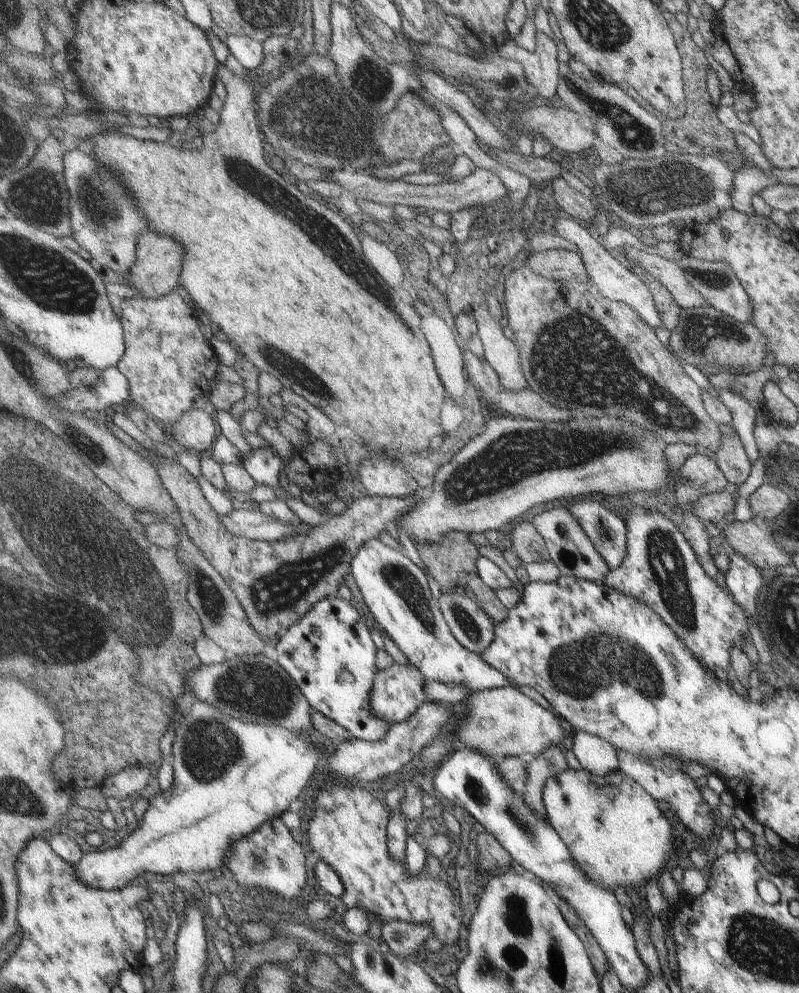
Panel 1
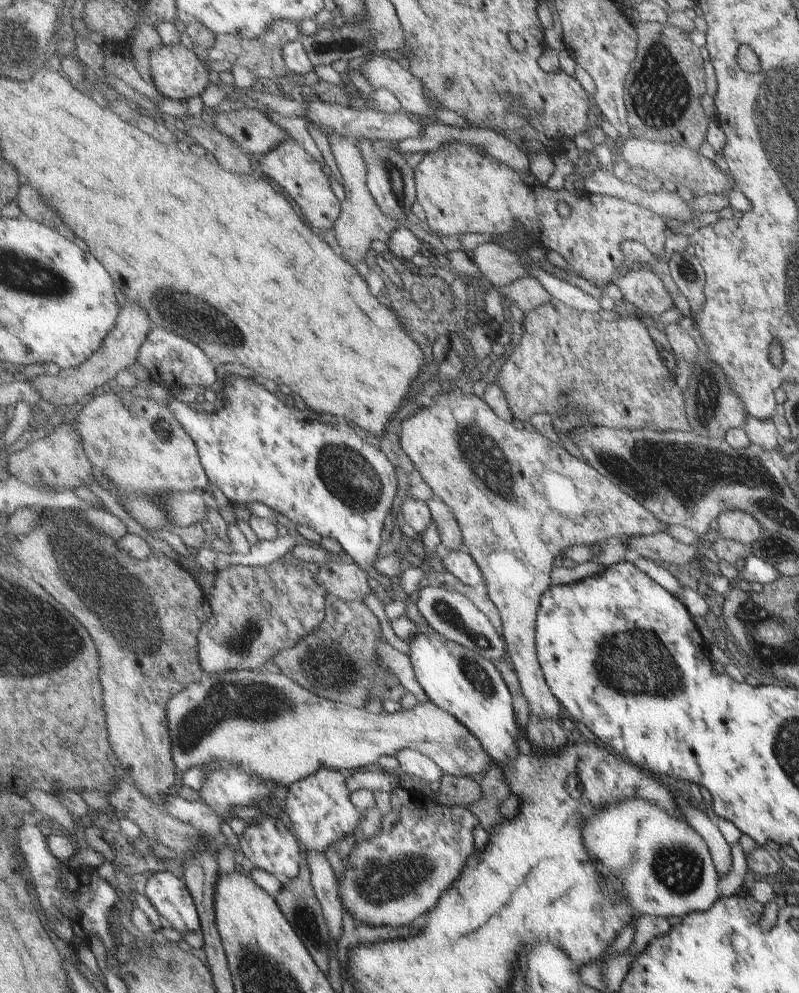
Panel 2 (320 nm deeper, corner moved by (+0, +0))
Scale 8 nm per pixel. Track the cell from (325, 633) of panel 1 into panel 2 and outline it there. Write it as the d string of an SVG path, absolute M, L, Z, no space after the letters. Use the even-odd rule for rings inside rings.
M404 749L396 757L404 772L414 774L433 786L442 784L448 774L433 758L416 749Z

